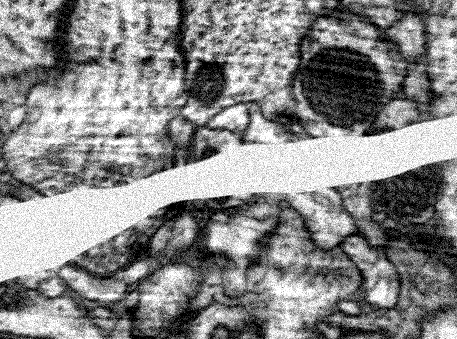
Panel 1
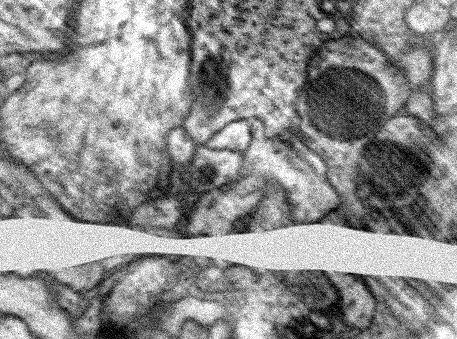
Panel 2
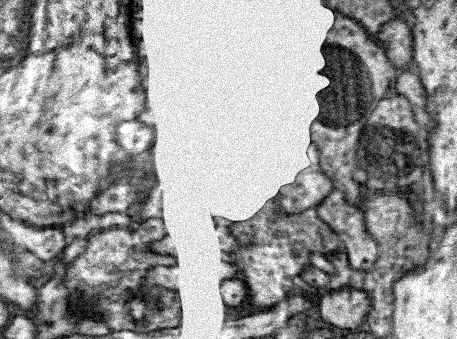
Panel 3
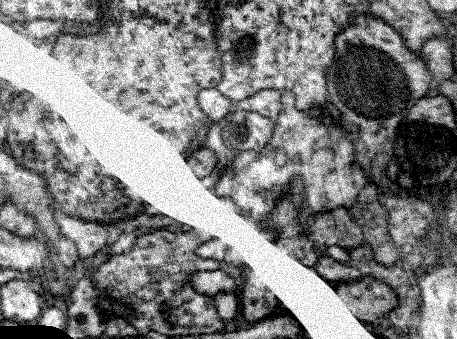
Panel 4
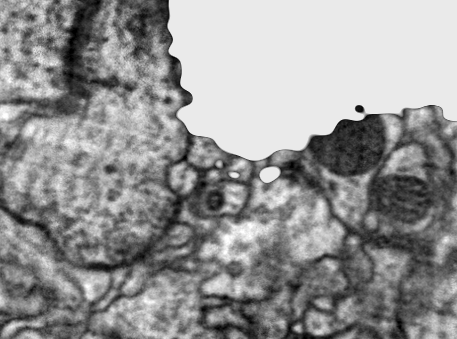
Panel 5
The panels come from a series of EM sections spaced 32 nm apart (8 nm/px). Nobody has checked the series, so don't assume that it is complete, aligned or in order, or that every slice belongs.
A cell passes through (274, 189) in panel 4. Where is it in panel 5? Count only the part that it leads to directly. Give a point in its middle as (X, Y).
(277, 215)

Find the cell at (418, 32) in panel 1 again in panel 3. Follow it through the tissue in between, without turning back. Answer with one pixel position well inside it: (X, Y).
(395, 36)

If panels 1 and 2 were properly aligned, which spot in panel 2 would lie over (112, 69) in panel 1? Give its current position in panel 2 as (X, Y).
(116, 49)

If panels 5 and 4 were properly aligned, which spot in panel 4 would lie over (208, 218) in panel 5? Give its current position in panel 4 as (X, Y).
(234, 150)

